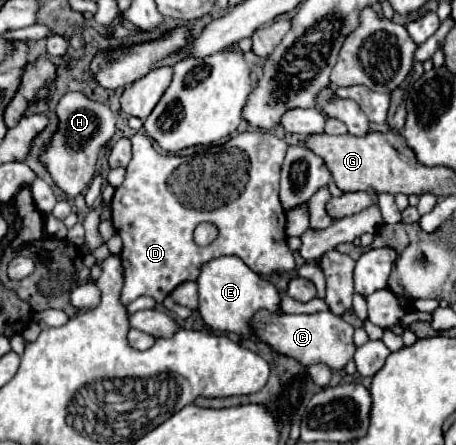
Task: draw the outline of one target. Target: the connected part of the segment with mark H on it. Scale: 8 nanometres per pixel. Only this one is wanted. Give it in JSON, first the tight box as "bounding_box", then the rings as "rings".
{"bounding_box":[38,91,116,197],"rings":[[[68,91],[58,99],[56,117],[58,117],[58,129],[38,159],[50,173],[52,181],[68,197],[76,197],[90,185],[96,171],[98,153],[102,145],[106,145],[116,131],[116,119],[108,105],[92,101],[80,91]]]}

